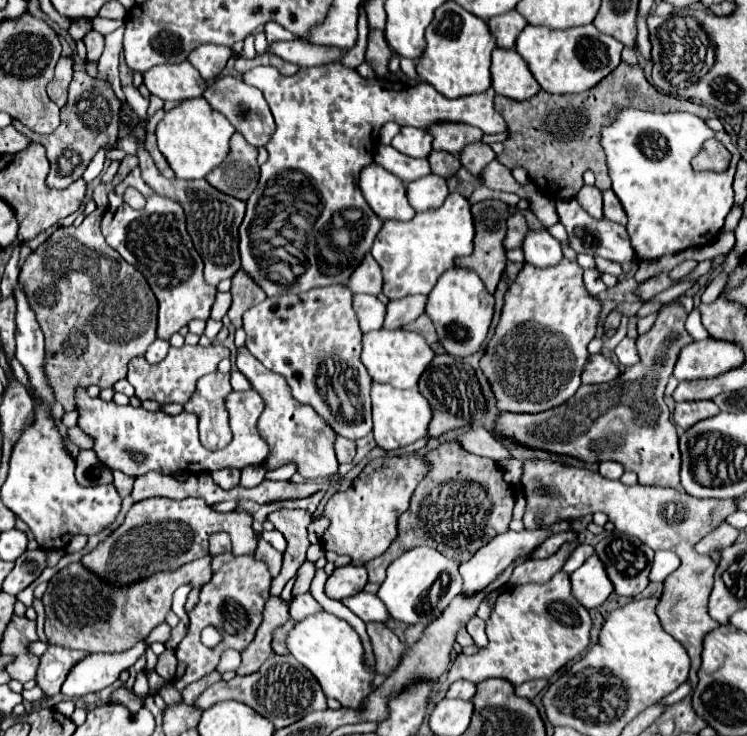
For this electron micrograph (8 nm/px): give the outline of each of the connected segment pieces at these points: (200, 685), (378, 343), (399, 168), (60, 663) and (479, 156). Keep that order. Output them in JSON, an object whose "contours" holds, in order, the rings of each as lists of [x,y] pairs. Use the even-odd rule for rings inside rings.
{"contours":[[[[211,672],[211,676],[205,676],[205,678],[191,683],[181,692],[185,704],[193,704],[201,692],[205,692],[209,686],[213,686],[219,680],[221,680],[221,674],[219,672]]],[[[381,328],[381,330],[369,332],[363,336],[361,360],[363,360],[365,368],[369,370],[369,376],[373,378],[373,382],[387,382],[401,390],[417,388],[419,376],[425,372],[425,368],[429,366],[433,356],[435,356],[435,352],[431,350],[431,346],[425,342],[423,336],[419,336],[415,332]]],[[[379,144],[375,148],[373,160],[375,160],[375,164],[383,166],[387,172],[395,174],[403,184],[409,184],[409,182],[413,182],[421,176],[427,176],[431,172],[427,160],[409,158],[409,156],[397,152],[393,146],[387,146],[387,144]]],[[[51,644],[47,652],[41,656],[39,670],[37,670],[37,684],[43,688],[45,696],[59,694],[63,680],[67,678],[71,668],[85,656],[89,656],[89,652]]],[[[475,142],[469,144],[463,152],[461,152],[461,164],[475,176],[479,176],[479,172],[495,158],[495,152],[483,144],[483,142]]]]}

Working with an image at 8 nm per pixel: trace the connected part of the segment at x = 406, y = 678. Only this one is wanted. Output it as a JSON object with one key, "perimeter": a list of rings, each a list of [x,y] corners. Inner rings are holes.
{"perimeter":[[[459,596],[455,598],[449,608],[427,626],[427,632],[423,634],[423,640],[419,640],[419,646],[415,646],[413,650],[405,652],[403,662],[399,664],[399,668],[383,682],[383,688],[399,688],[399,684],[409,684],[415,678],[441,678],[451,664],[451,648],[455,644],[455,636],[457,632],[467,624],[469,618],[475,616],[479,604],[483,602],[483,596],[471,596],[471,600]]]}

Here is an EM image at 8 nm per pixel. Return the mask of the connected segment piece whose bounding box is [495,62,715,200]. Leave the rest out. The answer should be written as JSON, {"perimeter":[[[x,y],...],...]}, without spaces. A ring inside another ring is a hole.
{"perimeter":[[[621,62],[611,76],[603,78],[595,88],[583,94],[549,94],[539,90],[531,100],[517,102],[503,96],[495,96],[495,110],[507,122],[507,138],[503,142],[503,152],[497,156],[507,168],[525,168],[531,182],[551,200],[571,200],[583,186],[583,172],[591,170],[597,176],[597,188],[611,188],[611,178],[605,166],[605,150],[601,146],[601,130],[615,120],[615,114],[621,108],[639,108],[651,112],[675,112],[687,110],[701,118],[715,116],[707,106],[699,106],[689,100],[671,98],[659,94],[645,78],[639,66],[627,66]],[[543,120],[545,120],[545,138],[543,138]]]}

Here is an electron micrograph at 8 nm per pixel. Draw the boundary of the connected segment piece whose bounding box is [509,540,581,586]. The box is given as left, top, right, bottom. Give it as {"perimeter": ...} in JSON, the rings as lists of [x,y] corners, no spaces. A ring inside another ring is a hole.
{"perimeter":[[[575,540],[575,542],[565,542],[563,548],[559,552],[555,552],[553,556],[549,558],[543,558],[543,560],[525,560],[521,562],[519,566],[513,568],[511,572],[511,580],[509,584],[511,586],[521,586],[521,584],[529,584],[529,582],[535,582],[535,584],[543,584],[543,582],[549,582],[561,568],[563,564],[567,562],[567,558],[571,556],[571,552],[579,546],[581,542]]]}

